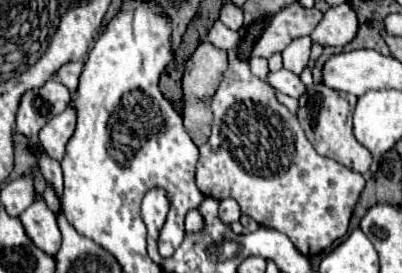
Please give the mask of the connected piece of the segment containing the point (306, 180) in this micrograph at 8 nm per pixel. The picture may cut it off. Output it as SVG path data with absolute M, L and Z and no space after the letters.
M217 19L209 29L207 41L229 53L229 69L225 71L223 81L211 101L213 131L209 141L199 147L201 155L195 173L197 187L203 195L217 201L235 199L245 215L253 217L263 227L285 233L305 257L325 251L349 231L353 207L365 187L363 175L339 165L329 157L321 157L319 153L315 155L315 149L305 137L297 117L277 101L275 89L267 81L255 77L249 69L249 63L237 57L237 45L241 41L237 31L229 29Z

